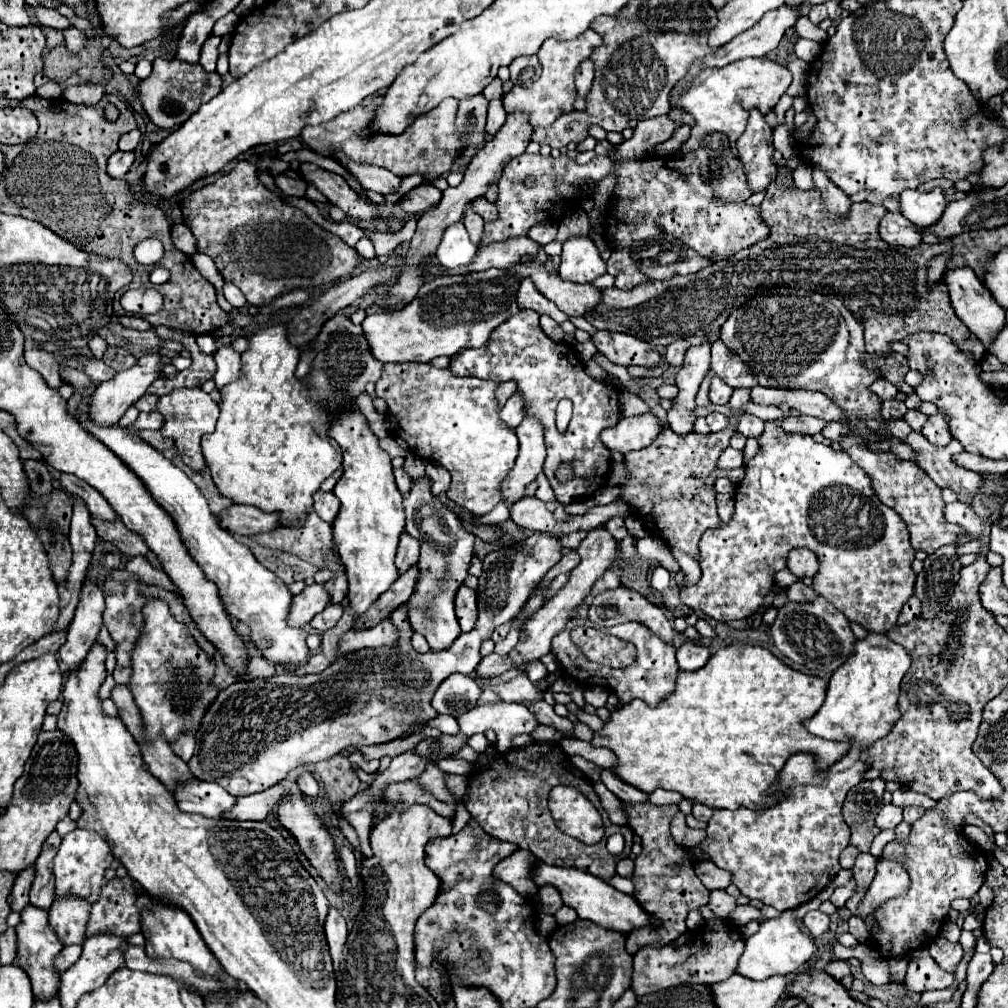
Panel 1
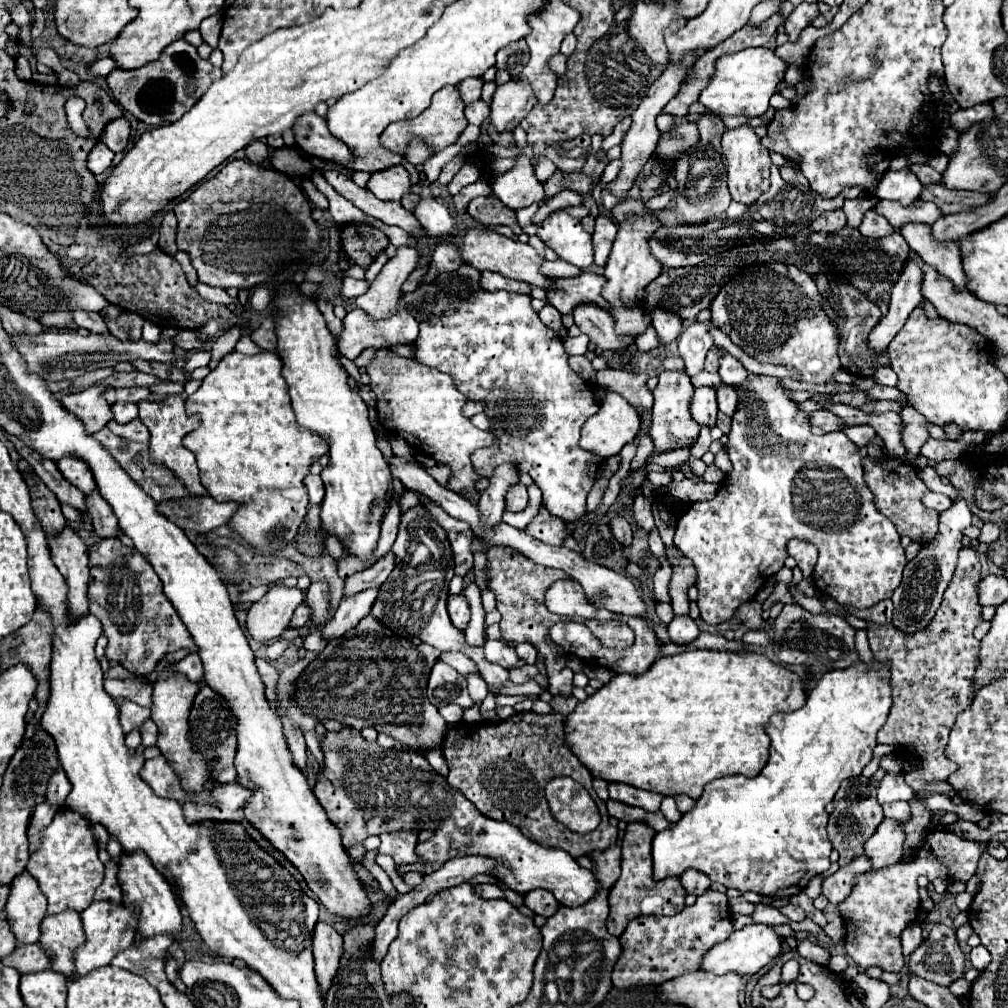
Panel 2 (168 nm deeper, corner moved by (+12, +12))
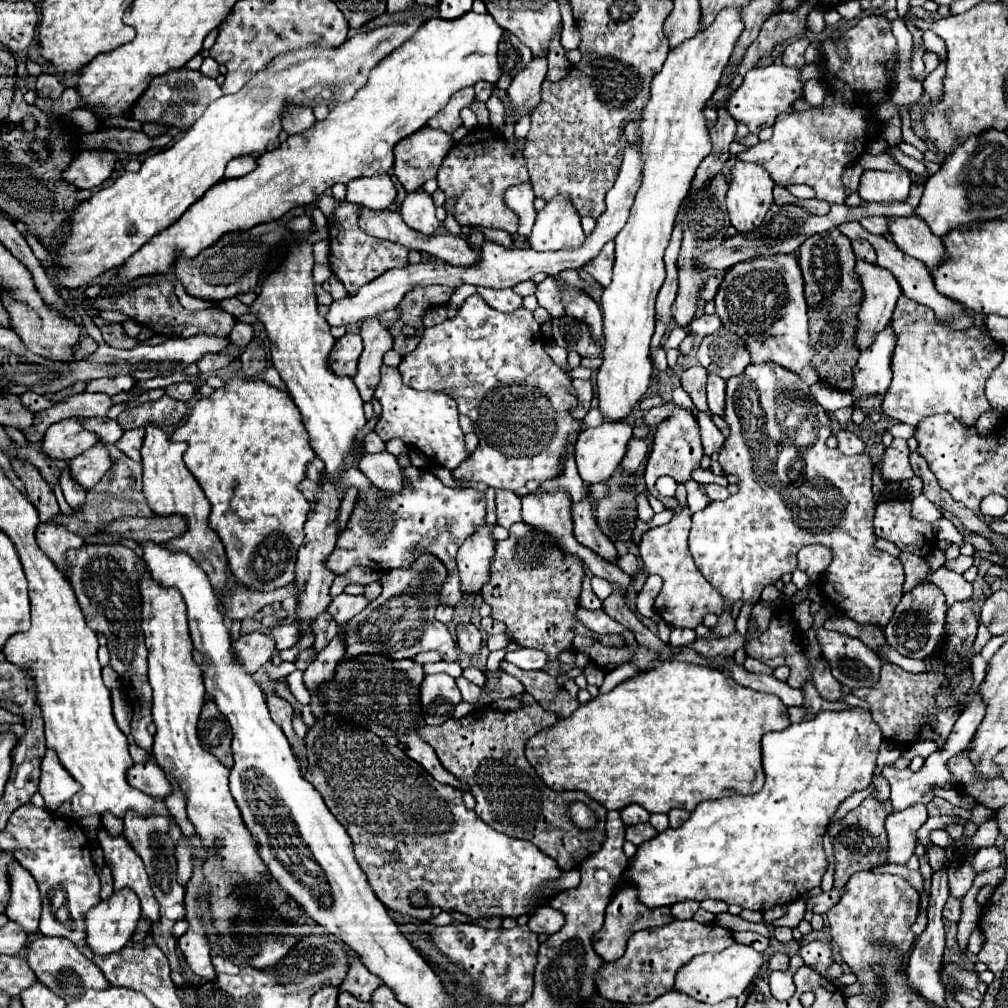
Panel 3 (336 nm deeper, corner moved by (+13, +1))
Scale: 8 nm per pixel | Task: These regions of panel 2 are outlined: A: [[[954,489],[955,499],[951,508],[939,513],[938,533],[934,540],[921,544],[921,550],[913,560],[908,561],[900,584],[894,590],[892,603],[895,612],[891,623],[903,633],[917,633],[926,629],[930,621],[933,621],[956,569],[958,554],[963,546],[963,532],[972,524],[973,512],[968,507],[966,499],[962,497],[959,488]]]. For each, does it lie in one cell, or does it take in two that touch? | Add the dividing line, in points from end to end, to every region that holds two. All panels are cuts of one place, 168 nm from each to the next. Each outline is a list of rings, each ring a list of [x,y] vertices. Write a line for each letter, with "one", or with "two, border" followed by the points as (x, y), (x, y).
A: one

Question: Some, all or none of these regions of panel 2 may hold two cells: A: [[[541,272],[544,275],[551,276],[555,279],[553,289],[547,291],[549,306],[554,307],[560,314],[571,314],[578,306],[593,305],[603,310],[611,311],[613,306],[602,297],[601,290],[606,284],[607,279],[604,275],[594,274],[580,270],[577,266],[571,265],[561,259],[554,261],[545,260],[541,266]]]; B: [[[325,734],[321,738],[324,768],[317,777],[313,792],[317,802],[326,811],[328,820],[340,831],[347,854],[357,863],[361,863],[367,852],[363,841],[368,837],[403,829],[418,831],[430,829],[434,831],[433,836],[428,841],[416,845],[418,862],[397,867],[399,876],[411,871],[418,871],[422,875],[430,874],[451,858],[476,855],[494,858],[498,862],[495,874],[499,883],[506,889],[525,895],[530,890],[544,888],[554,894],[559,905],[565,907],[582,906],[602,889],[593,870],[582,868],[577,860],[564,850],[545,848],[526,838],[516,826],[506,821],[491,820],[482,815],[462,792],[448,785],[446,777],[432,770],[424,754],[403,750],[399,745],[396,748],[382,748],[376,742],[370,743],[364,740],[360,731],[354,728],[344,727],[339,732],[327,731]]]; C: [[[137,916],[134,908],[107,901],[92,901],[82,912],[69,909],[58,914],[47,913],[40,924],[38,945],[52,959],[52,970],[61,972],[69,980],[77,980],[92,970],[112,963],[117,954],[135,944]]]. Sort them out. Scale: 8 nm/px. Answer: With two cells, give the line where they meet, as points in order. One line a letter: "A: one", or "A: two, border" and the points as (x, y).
A: two, border (583, 271), (571, 277), (554, 278)
B: one
C: two, border (81, 912), (80, 921), (84, 940), (72, 952), (73, 970), (69, 978)

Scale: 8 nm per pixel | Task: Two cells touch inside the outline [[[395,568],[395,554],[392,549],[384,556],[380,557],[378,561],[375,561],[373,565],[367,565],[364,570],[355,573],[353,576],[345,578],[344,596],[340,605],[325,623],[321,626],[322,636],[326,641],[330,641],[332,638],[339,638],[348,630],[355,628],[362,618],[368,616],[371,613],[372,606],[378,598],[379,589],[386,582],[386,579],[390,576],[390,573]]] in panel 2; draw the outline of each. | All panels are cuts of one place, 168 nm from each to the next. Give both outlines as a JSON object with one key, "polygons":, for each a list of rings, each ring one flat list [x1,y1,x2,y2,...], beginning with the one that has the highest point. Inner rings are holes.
{"polygons":[[[392,549,375,561,367,565,364,570,345,578,344,596,353,596,362,590,369,590,382,586,395,568,395,554]],[[380,587,362,590,353,596,342,598,335,614,320,627,324,639,330,641,332,638,341,637,348,630,355,628,362,618,368,616,378,598]]]}

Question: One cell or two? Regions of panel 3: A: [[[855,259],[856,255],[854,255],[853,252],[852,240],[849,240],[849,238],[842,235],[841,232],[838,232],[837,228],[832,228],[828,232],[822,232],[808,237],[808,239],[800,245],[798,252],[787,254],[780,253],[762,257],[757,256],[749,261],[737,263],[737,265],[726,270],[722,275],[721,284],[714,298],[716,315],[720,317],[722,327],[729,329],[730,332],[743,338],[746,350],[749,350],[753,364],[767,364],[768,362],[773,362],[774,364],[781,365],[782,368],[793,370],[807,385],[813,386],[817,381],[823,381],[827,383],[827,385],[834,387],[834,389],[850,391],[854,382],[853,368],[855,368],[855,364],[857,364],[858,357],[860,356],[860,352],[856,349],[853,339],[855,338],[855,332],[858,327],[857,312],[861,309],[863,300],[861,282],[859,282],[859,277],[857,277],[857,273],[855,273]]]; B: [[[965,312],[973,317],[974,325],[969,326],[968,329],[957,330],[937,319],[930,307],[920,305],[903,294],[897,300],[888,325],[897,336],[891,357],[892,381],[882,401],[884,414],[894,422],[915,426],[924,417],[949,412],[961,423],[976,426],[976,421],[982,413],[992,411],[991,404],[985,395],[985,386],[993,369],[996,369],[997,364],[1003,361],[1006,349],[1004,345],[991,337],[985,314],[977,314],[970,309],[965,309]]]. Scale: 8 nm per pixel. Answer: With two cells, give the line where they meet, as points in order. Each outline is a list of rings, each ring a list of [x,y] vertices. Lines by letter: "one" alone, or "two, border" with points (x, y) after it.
A: two, border (798, 252), (807, 332), (813, 349), (811, 365), (820, 380)
B: one

